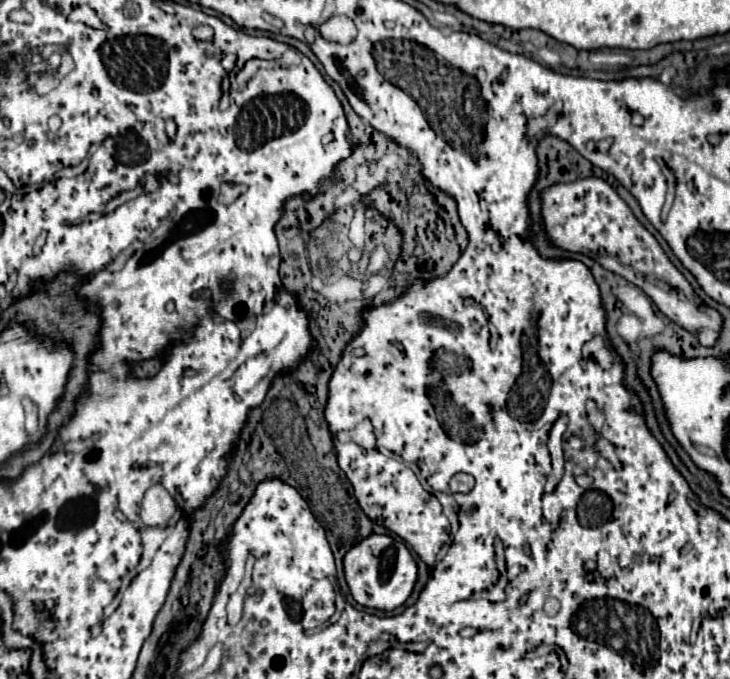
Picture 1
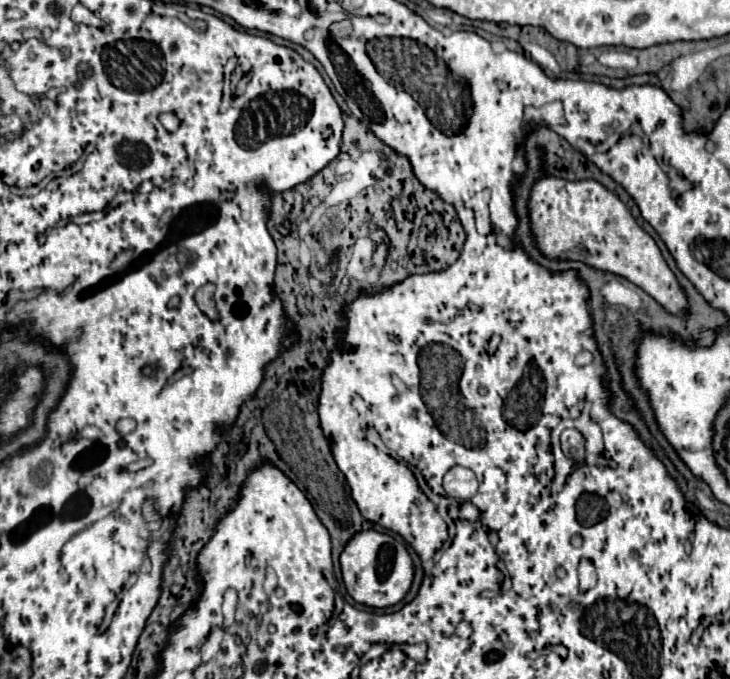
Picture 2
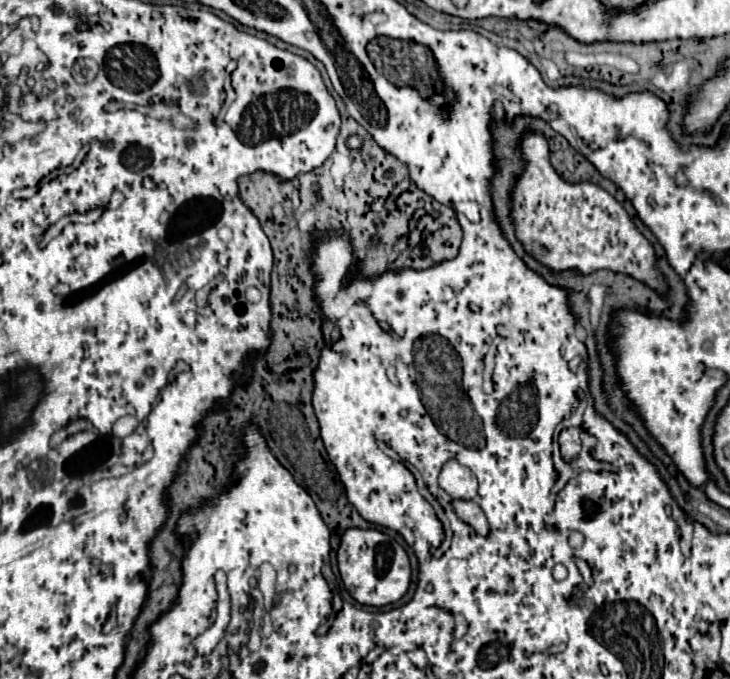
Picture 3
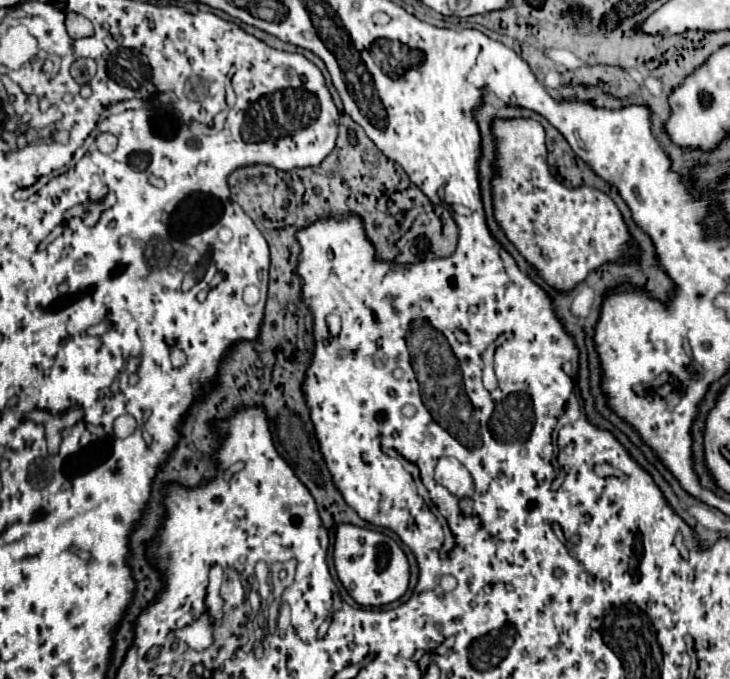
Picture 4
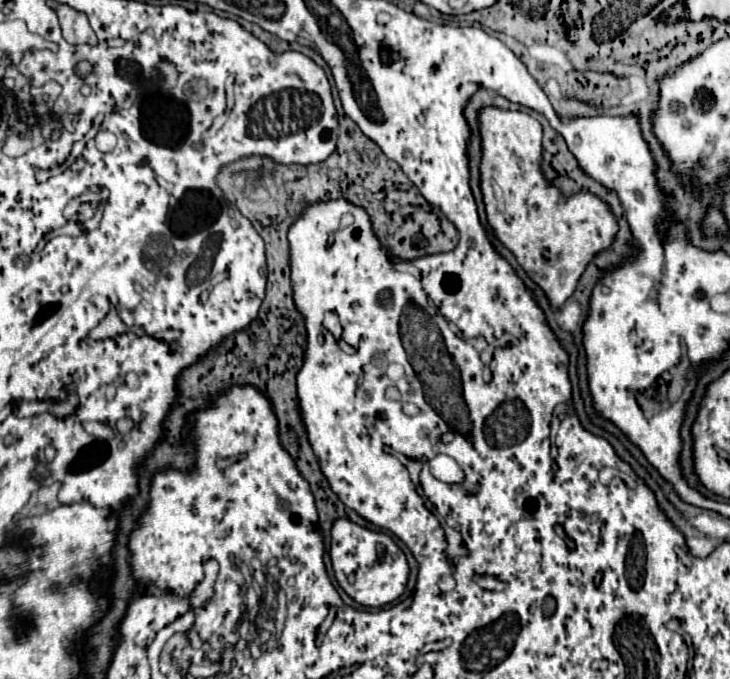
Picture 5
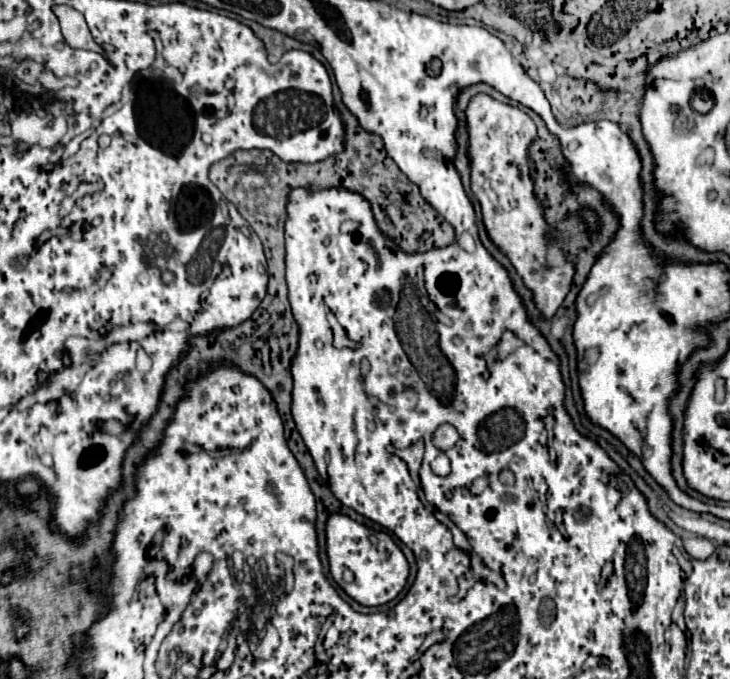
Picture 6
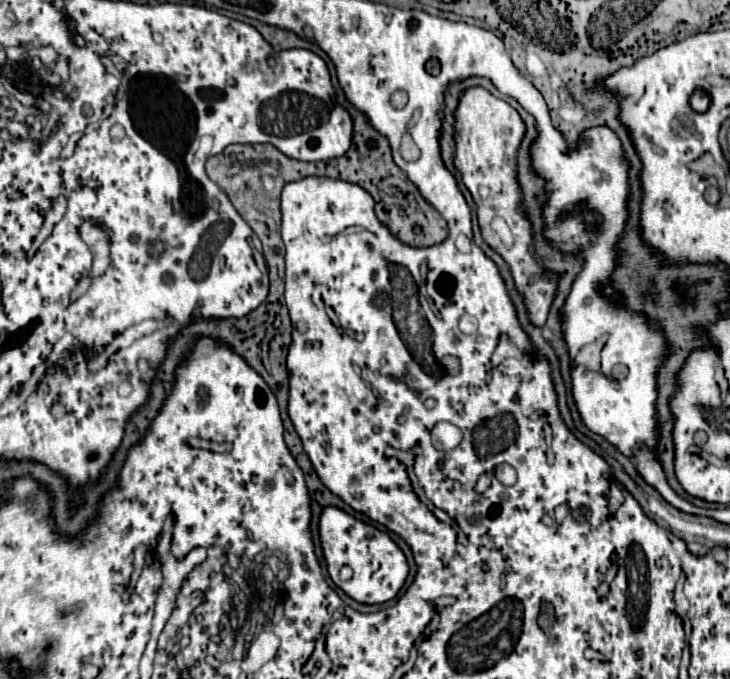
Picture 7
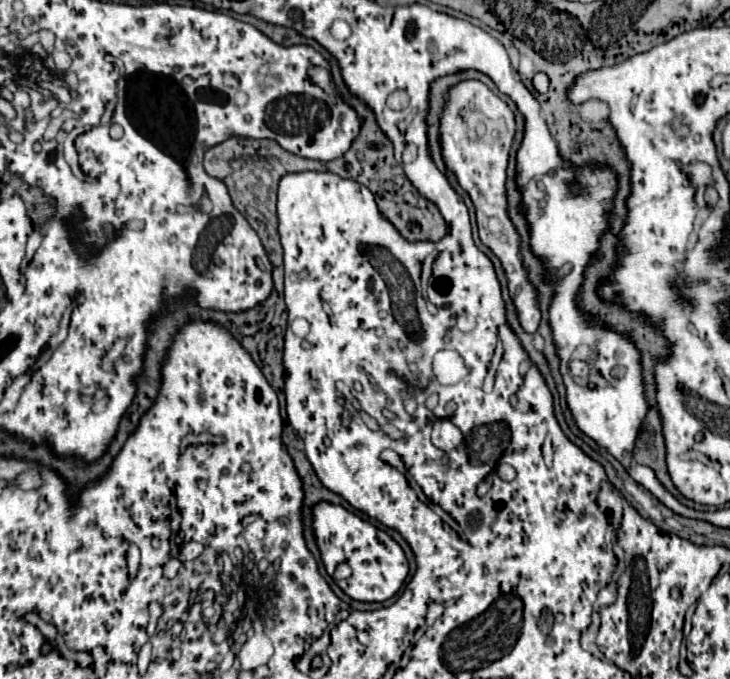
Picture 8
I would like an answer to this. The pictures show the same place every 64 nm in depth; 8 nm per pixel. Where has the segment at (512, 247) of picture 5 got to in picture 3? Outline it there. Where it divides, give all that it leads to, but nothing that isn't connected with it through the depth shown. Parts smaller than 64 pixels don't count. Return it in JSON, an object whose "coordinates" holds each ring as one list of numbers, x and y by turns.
{"coordinates":[[524,130,518,148,524,170,516,178,510,216,514,220,516,238,522,242,526,254,554,272,578,270,586,276,600,268,610,268,630,274,658,292,668,290,664,276,654,268,654,248,636,230,614,196,590,182,564,182,548,162,548,142,542,134]]}

